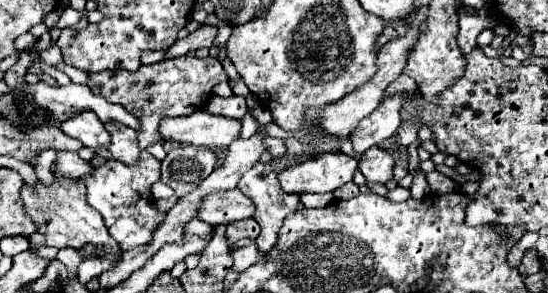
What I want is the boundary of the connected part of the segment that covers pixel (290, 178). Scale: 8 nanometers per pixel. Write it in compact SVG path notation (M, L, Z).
M325 153L309 163L295 165L279 173L285 193L329 193L349 183L357 169L357 161L345 153Z

